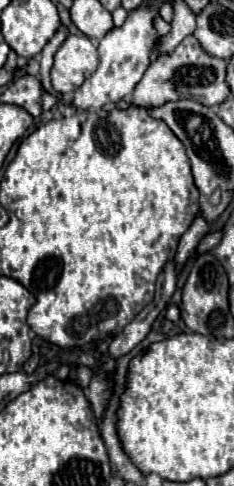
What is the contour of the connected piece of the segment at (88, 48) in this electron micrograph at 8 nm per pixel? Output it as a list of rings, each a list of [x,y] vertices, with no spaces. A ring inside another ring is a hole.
[[[70,34],[54,54],[54,66],[50,70],[52,88],[58,94],[70,94],[82,86],[82,82],[96,70],[98,52],[88,36]]]

